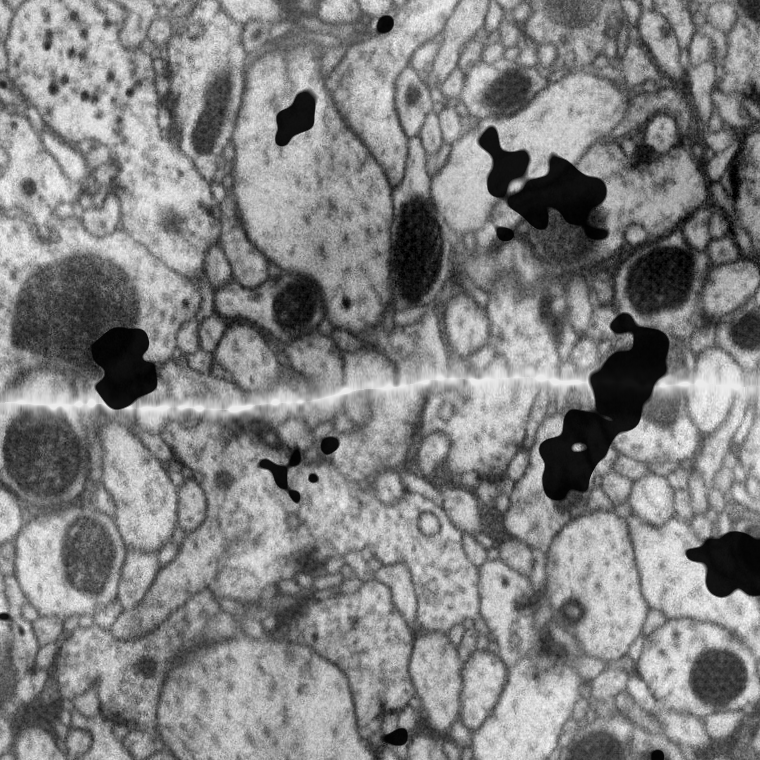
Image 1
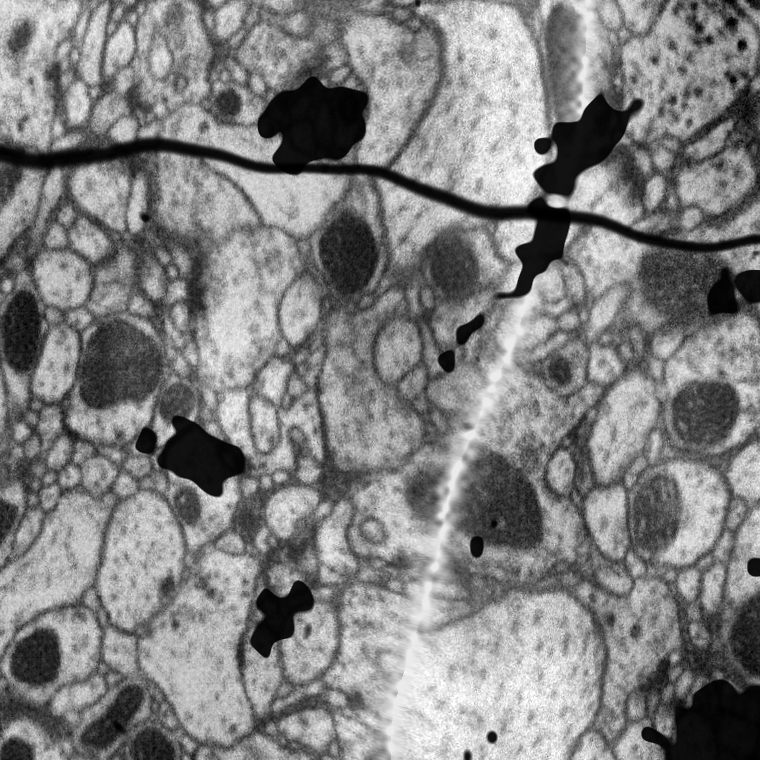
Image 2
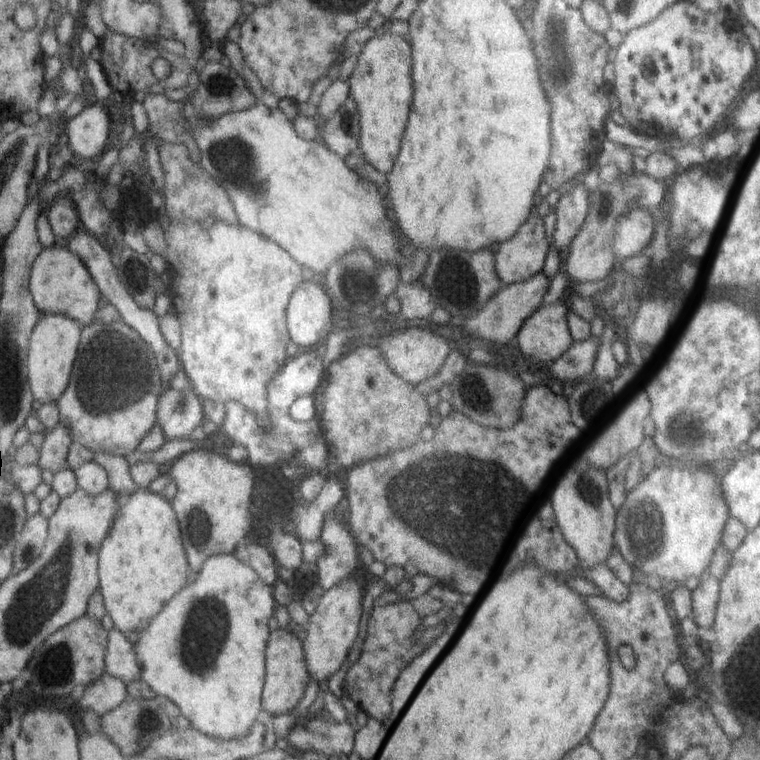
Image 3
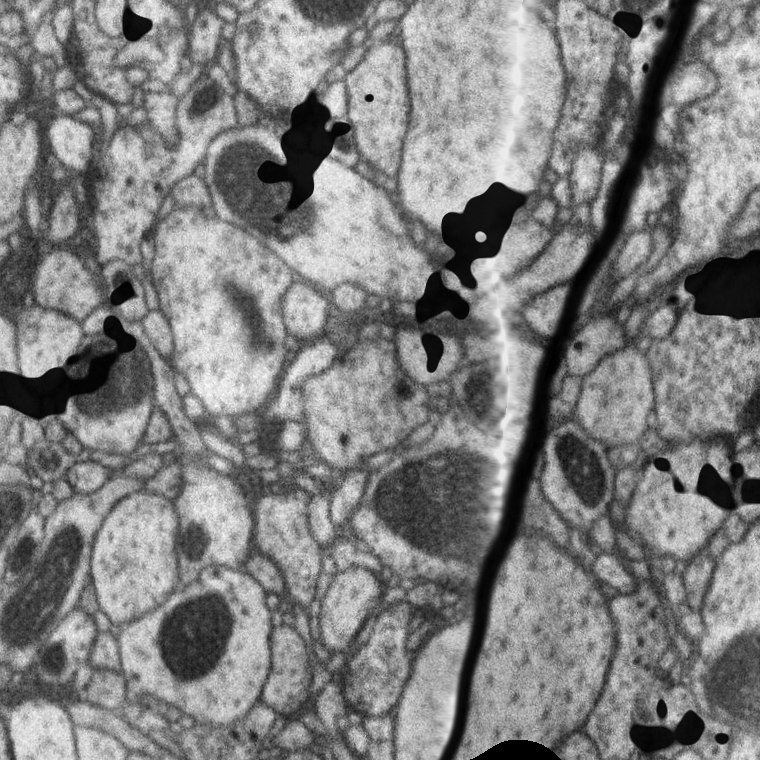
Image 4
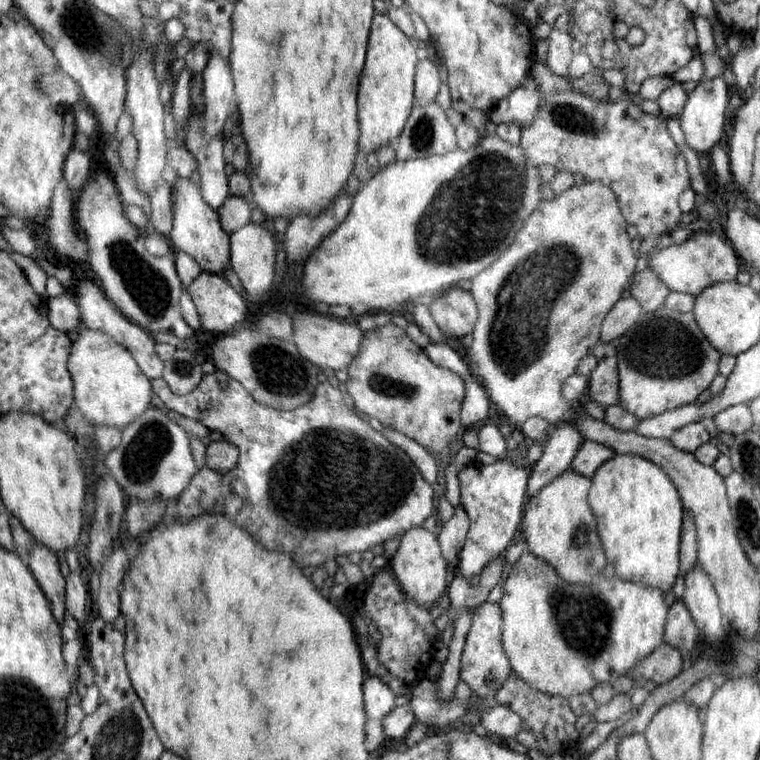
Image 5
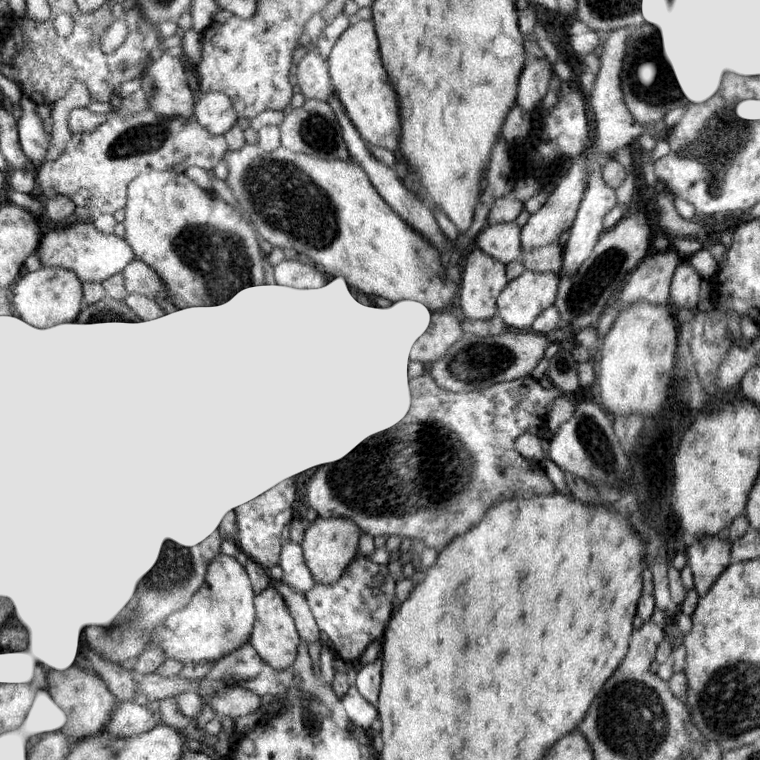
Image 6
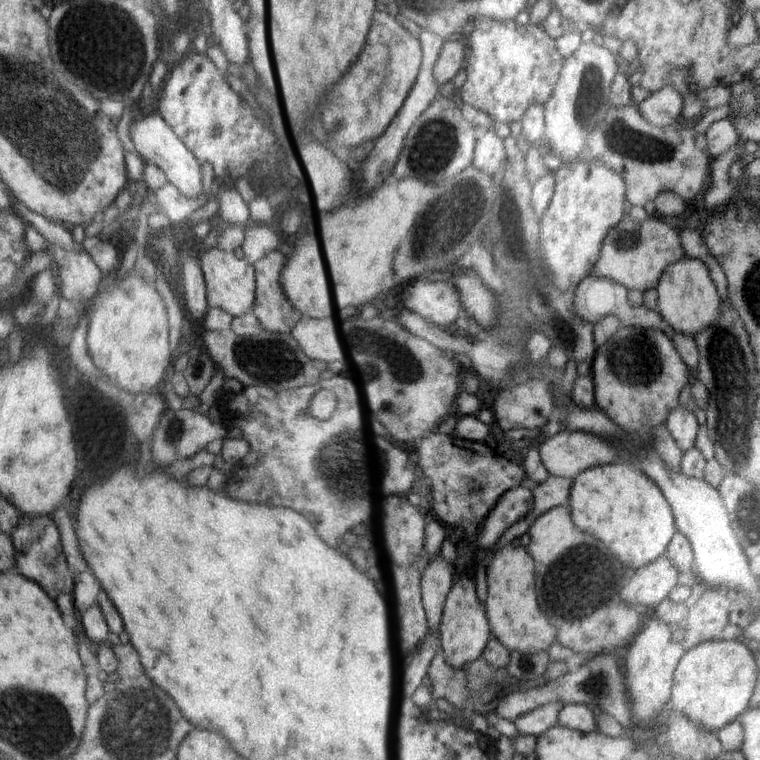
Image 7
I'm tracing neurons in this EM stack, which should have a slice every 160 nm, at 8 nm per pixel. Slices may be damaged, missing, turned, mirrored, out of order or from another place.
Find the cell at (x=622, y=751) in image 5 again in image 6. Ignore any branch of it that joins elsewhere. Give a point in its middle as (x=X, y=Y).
(x=131, y=720)

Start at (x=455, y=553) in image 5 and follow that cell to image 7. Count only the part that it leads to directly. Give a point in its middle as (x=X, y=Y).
(x=438, y=575)

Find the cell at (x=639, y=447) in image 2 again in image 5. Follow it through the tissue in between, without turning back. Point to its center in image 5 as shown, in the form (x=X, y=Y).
(x=111, y=391)

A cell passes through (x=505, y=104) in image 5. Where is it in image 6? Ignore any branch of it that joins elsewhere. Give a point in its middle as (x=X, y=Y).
(x=215, y=110)

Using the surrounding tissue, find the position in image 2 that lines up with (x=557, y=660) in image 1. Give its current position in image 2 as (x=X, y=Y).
(x=183, y=645)

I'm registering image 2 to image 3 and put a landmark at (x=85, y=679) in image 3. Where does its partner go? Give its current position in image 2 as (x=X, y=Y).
(x=70, y=663)

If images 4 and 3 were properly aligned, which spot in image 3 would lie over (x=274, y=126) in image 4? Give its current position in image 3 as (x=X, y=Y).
(x=275, y=118)

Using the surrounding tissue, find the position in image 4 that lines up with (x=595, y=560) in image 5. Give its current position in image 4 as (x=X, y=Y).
(x=174, y=580)

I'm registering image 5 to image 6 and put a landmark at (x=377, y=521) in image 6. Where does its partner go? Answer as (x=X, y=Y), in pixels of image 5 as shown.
(x=373, y=523)

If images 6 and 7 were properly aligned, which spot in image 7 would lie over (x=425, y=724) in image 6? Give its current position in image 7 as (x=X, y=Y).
(x=353, y=721)

